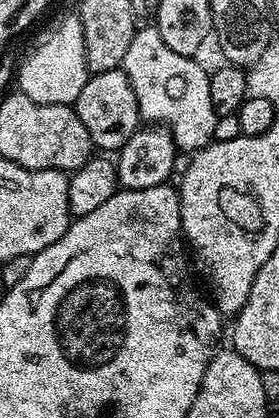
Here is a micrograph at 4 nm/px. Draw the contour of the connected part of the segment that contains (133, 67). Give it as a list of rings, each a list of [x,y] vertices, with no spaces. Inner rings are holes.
[[[155,26],[137,30],[135,38],[131,38],[131,46],[127,50],[127,58],[123,58],[121,67],[125,69],[127,78],[131,82],[131,90],[135,90],[135,102],[139,102],[139,114],[142,121],[153,126],[164,126],[173,135],[174,142],[182,153],[192,154],[200,152],[202,148],[213,143],[215,126],[217,125],[217,111],[211,106],[211,86],[209,72],[197,65],[198,61],[192,56],[175,54],[175,51],[163,42],[159,30]]]

